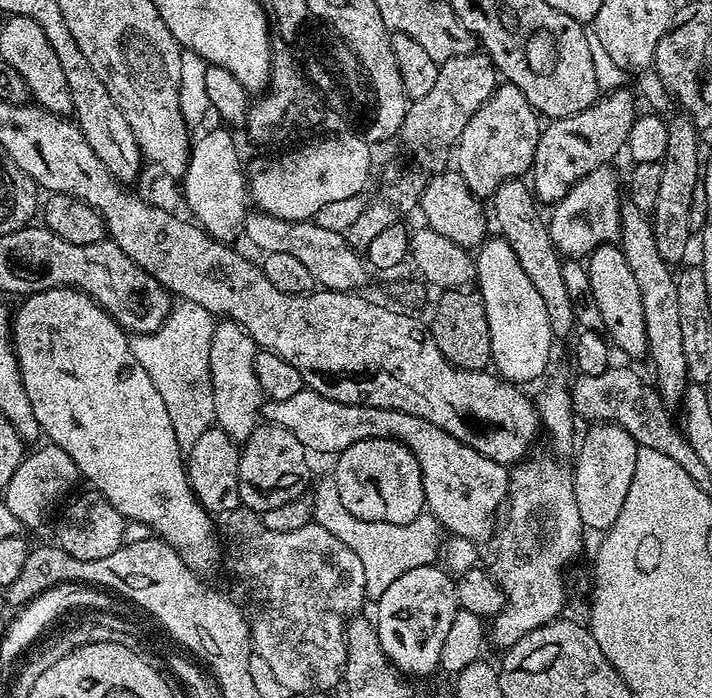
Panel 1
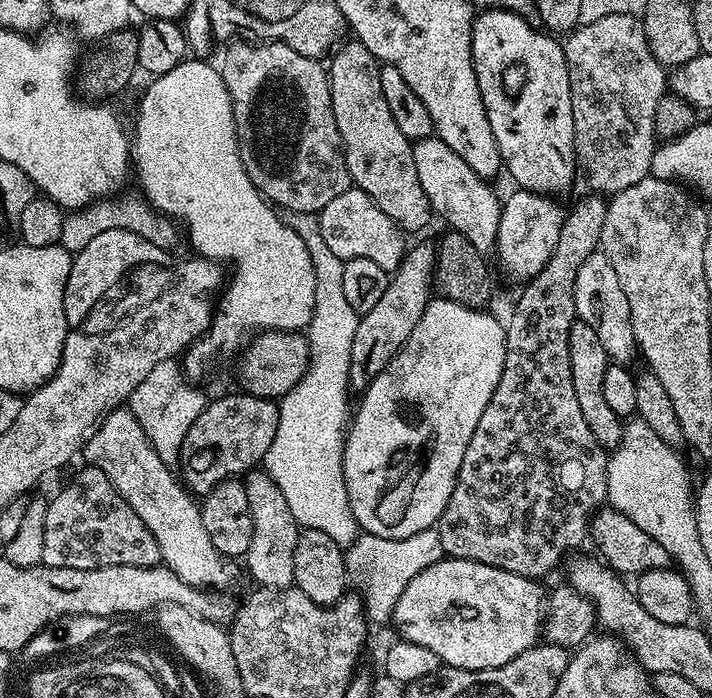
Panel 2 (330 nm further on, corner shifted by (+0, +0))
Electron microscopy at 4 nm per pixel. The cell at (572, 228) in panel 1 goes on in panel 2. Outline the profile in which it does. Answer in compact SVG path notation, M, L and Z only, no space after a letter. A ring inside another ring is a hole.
M614 13L608 14L606 18L601 18L598 22L591 22L589 25L579 25L575 30L567 33L563 41L564 57L568 63L568 73L570 74L570 94L572 95L572 109L574 110L574 146L576 147L576 158L579 171L582 176L588 179L588 184L593 193L603 194L611 198L617 192L626 190L627 187L634 186L635 183L646 179L650 174L650 162L654 158L658 147L658 137L654 128L654 110L657 109L658 102L666 92L666 69L650 54L650 46L646 42L644 33L644 22L639 15Z

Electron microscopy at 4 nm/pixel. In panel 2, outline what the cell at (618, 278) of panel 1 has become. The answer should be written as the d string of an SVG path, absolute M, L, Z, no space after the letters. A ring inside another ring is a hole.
M489 6L484 10L477 11L472 22L472 65L486 118L490 118L490 130L494 130L494 142L498 142L503 171L512 175L517 189L547 194L564 192L578 176L578 161L574 146L570 74L563 43L547 31L531 28L514 12Z

